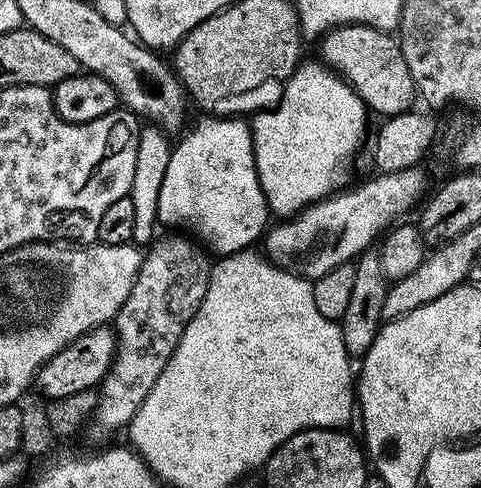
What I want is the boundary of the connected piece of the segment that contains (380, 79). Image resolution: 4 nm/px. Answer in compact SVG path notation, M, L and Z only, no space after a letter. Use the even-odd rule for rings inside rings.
M335 26L319 42L319 57L324 65L332 67L355 90L373 115L391 116L413 109L412 101L417 101L418 98L414 76L410 76L410 68L406 68L406 60L400 54L400 43L391 33L376 30L372 26Z

